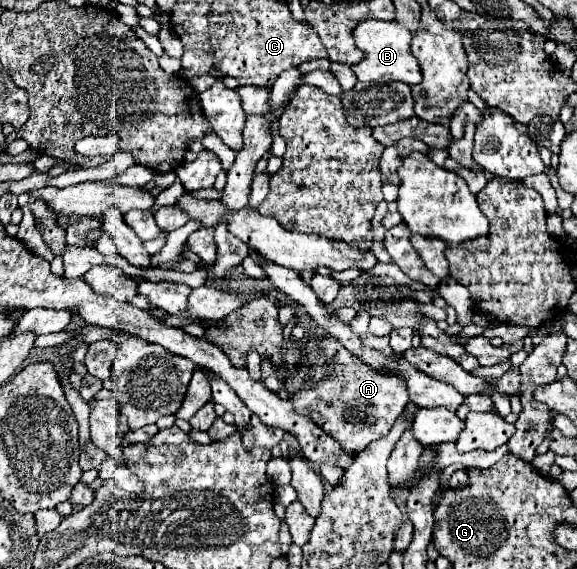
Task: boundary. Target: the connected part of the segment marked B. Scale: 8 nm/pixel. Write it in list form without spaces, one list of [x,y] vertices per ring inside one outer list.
[[[366,19],[360,21],[352,29],[352,37],[356,41],[356,47],[364,51],[364,59],[360,63],[352,65],[352,71],[356,73],[358,81],[404,81],[408,85],[420,83],[420,67],[410,51],[412,33],[406,27],[400,27],[394,21],[382,21],[382,19]]]

